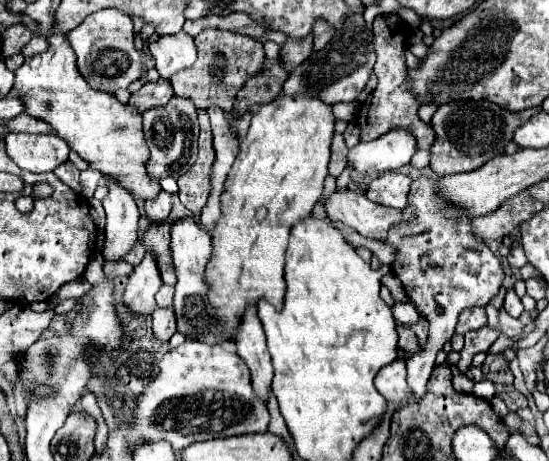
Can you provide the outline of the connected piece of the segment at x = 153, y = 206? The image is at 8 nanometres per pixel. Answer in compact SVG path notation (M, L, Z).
M162 190L162 194L158 194L156 200L146 200L144 210L146 210L146 214L148 214L148 218L152 222L166 220L168 214L170 214L170 210L172 210L172 194L168 194L168 192Z

